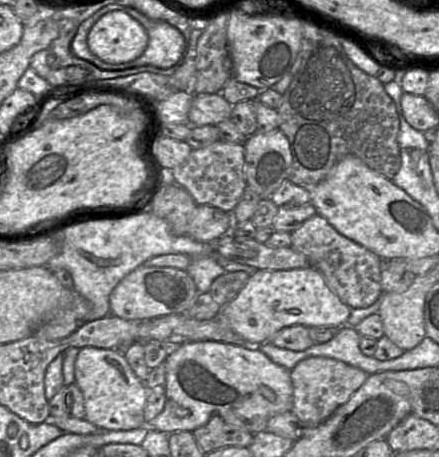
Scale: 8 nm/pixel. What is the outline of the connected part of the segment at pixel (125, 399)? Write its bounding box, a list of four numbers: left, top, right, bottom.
[74,347,147,431]

